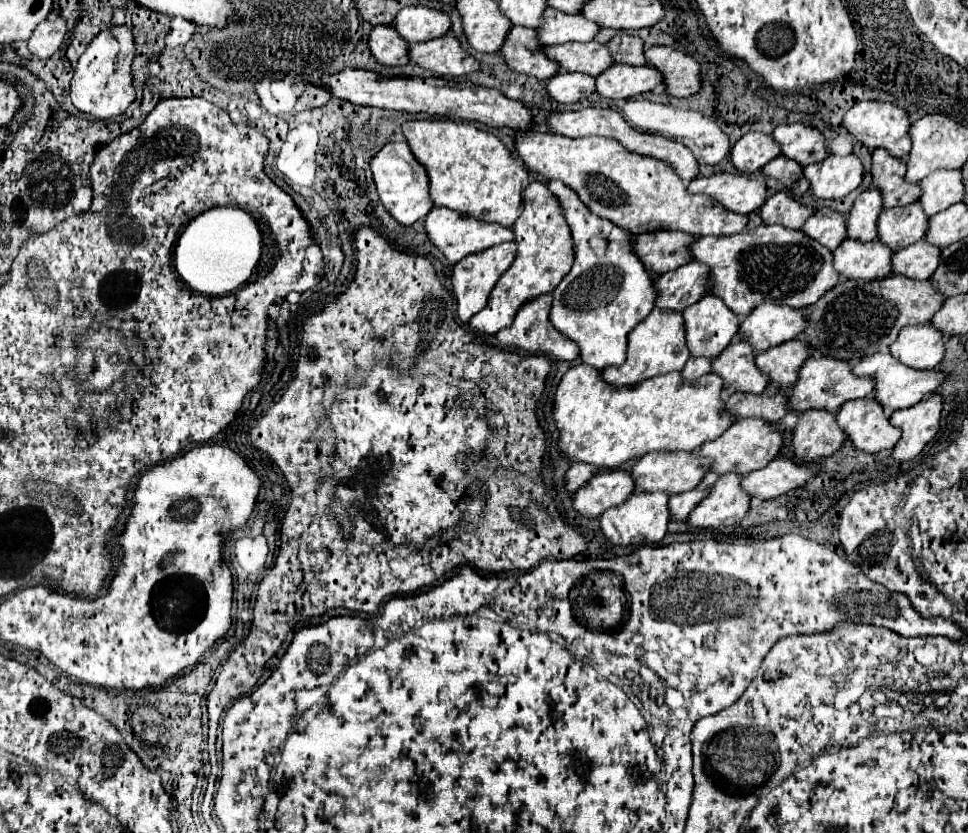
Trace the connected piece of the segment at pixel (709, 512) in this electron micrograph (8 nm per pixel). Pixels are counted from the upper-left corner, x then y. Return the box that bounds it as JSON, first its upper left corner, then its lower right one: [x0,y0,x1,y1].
[688,474,750,528]

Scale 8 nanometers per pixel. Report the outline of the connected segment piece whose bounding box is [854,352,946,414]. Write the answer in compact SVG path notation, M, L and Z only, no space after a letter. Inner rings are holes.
M882 352L858 362L854 366L854 372L870 374L872 378L876 378L876 394L874 396L884 406L884 410L888 414L918 404L928 394L934 394L938 390L938 386L946 380L946 374L938 368L934 368L934 370L914 370L914 368L898 362L896 358L892 358L892 354L882 354Z

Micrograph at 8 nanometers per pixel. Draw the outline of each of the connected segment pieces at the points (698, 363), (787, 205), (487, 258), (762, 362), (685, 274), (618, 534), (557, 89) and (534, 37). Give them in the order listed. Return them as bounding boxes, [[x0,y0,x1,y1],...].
[[682,356,712,378],[760,192,816,230],[452,242,516,324],[756,340,810,388],[656,260,710,312],[600,490,670,546],[548,72,596,104],[500,26,560,78]]

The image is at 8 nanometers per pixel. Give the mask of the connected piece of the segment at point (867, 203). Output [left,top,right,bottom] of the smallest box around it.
[848,188,882,242]

